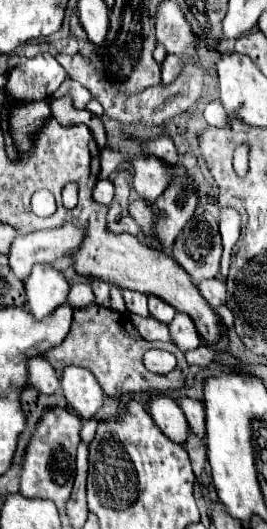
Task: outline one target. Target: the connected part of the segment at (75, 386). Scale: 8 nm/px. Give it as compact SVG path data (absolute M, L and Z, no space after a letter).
M65 367L61 377L65 399L81 419L91 419L103 405L103 391L91 371L83 367Z

